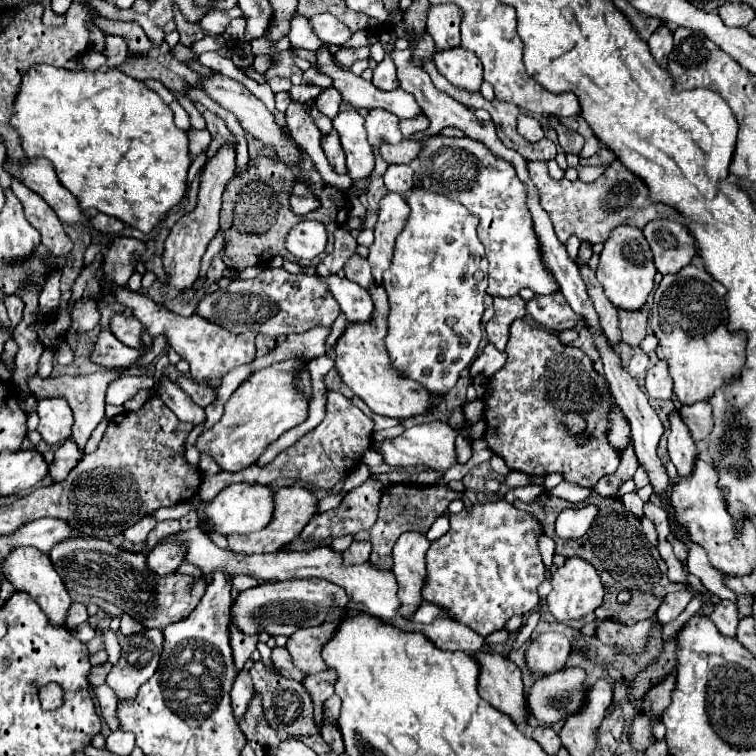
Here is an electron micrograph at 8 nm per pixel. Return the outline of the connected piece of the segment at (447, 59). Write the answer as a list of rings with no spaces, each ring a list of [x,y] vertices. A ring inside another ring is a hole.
[[[455,47],[453,51],[443,51],[435,55],[437,71],[457,89],[477,93],[483,83],[483,67],[477,55]]]

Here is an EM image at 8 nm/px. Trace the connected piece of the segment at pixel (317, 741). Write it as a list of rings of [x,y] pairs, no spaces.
[[[317,735],[317,737],[287,737],[287,739],[299,739],[299,741],[307,743],[307,745],[309,745],[317,755],[331,751],[329,745],[321,739],[321,735]]]

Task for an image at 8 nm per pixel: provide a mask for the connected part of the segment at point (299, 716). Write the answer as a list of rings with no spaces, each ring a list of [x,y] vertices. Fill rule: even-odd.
[[[261,661],[253,663],[249,673],[251,673],[251,679],[253,679],[255,691],[261,695],[265,719],[281,737],[285,737],[285,735],[315,735],[317,733],[317,727],[315,727],[315,721],[313,721],[313,705],[311,705],[309,693],[305,691],[305,687],[299,681],[293,681],[293,679],[287,679],[287,677],[269,675]]]

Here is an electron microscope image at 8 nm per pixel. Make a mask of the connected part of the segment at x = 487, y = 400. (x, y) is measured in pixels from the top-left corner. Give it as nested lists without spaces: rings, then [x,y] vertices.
[[[517,319],[511,327],[511,335],[505,347],[507,363],[485,383],[483,415],[487,429],[483,439],[489,449],[503,457],[507,467],[535,477],[545,477],[549,473],[561,473],[565,481],[593,487],[601,477],[611,475],[619,463],[621,453],[609,443],[609,411],[613,407],[613,397],[603,375],[593,367],[593,361],[579,349],[563,345],[553,333],[531,327],[523,319]]]

